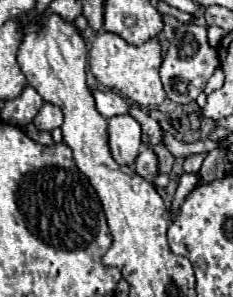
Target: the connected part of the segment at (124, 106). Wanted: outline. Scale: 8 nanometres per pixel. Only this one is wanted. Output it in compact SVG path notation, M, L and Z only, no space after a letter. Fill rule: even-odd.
M105 90L105 92L93 92L93 96L95 96L97 110L105 118L107 118L107 114L127 114L129 112L129 104L117 92Z

